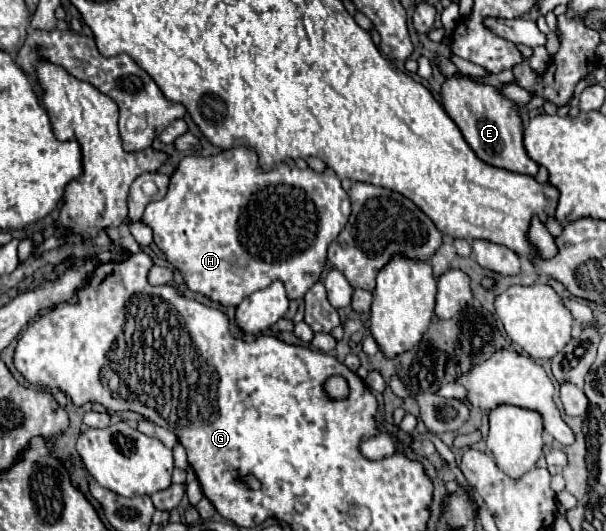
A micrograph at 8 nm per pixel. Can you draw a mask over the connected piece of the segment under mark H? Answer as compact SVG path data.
M241 145L241 147L233 147L233 149L227 149L227 151L221 151L219 155L213 155L213 157L187 155L187 157L179 163L177 173L171 177L169 191L167 191L165 199L161 199L161 201L151 201L151 203L145 207L145 213L143 213L141 221L143 221L147 227L153 229L153 241L155 241L155 245L165 253L167 261L183 275L185 285L189 287L189 291L201 293L201 295L209 297L211 301L215 301L215 303L219 303L219 305L223 305L223 307L237 307L237 305L239 305L245 297L249 297L253 291L265 289L265 287L271 285L273 281L281 281L281 283L285 285L285 291L287 291L289 301L303 299L305 293L319 281L321 271L325 269L325 261L327 261L327 247L329 247L329 243L341 233L341 229L345 227L349 215L351 215L349 197L347 197L347 193L343 191L341 181L339 181L339 177L333 173L331 167L325 167L323 173L317 173L317 171L313 171L313 169L299 169L299 167L295 167L295 165L279 163L279 165L275 165L273 169L263 171L263 169L259 167L259 163L255 161L253 149Z

